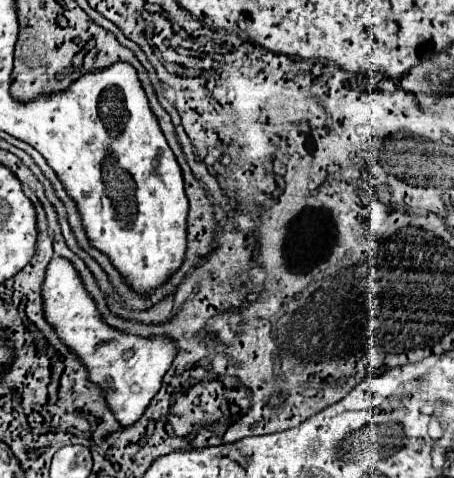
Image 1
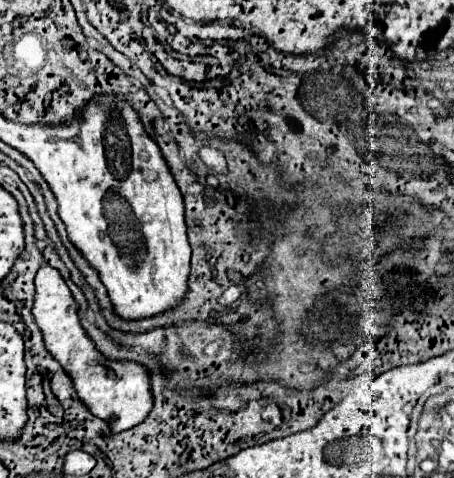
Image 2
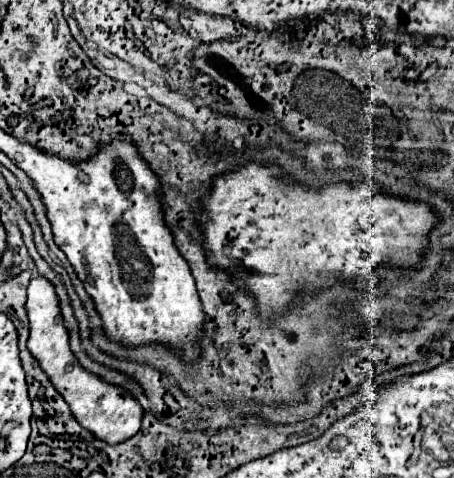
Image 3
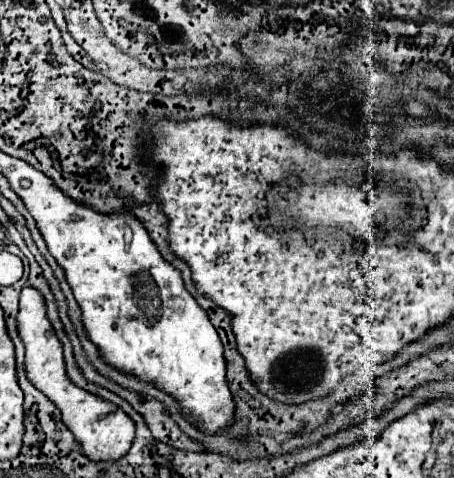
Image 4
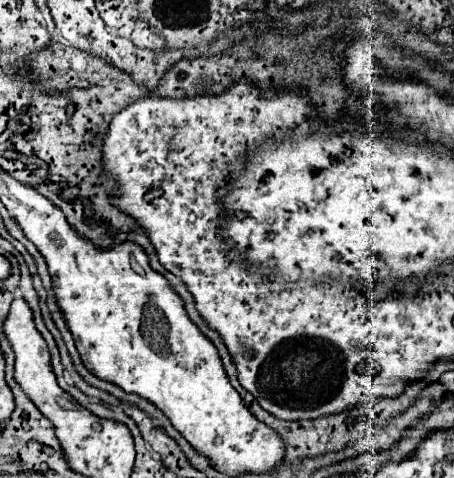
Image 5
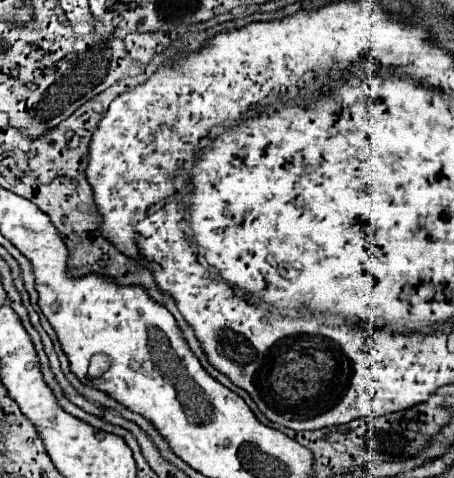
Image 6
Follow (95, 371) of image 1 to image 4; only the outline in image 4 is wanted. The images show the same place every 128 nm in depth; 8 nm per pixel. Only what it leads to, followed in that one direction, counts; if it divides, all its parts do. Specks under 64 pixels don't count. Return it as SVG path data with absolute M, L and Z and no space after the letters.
M30 286L22 288L16 326L18 326L18 336L22 338L24 348L26 348L24 370L26 370L28 380L40 392L44 392L44 396L48 396L48 400L52 400L56 404L66 428L74 434L84 456L88 456L90 460L96 460L96 462L112 462L112 460L120 460L120 456L126 456L132 446L132 438L134 438L134 422L118 406L82 390L70 382L70 378L66 376L66 368L64 368L62 346L46 318L44 298L40 296L40 292L36 288L30 288Z

